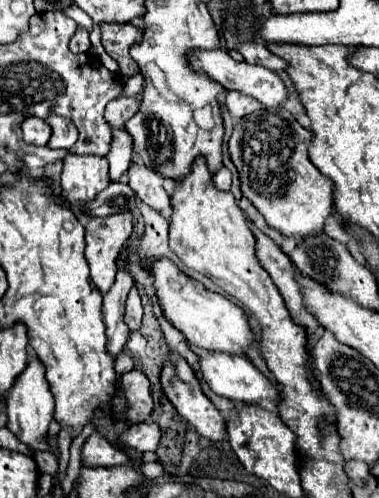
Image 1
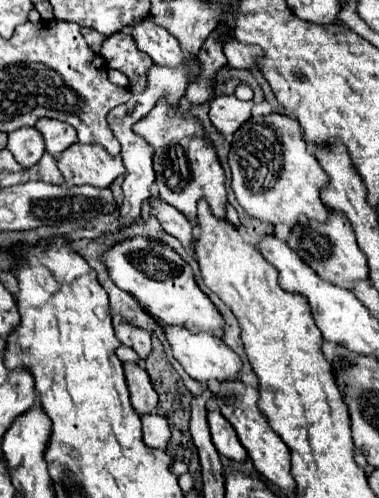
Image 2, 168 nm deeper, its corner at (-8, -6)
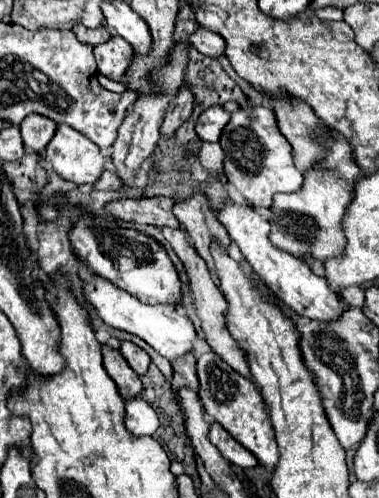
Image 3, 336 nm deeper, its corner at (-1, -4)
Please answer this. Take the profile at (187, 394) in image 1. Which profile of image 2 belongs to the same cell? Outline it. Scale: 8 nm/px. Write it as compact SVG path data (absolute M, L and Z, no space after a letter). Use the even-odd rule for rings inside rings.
M208 412L208 424L212 432L212 442L220 456L226 456L236 462L244 462L248 458L244 446L238 442L234 428L228 424L228 420L224 420L220 412Z

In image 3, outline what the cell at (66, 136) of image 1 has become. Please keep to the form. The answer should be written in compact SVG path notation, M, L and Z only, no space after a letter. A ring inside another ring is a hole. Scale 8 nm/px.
M29 114L25 118L25 122L21 122L21 136L23 136L23 144L33 150L33 152L43 152L45 146L49 144L49 140L53 138L57 124L49 118L41 118L39 114Z

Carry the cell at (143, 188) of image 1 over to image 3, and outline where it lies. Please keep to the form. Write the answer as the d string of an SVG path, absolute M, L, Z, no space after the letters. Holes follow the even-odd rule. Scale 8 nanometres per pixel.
M163 226L161 228L161 232L163 232L163 236L165 236L165 240L171 244L171 248L175 250L175 254L183 260L183 264L185 264L185 268L187 268L187 276L189 276L189 282L191 282L191 290L193 290L193 298L195 298L195 306L197 306L197 314L199 314L199 318L203 320L203 330L205 330L205 334L207 334L207 344L233 368L233 370L237 370L239 374L243 374L243 376L249 376L249 380L251 380L251 374L249 374L249 368L247 368L247 362L245 362L245 356L243 356L243 352L239 350L239 346L237 346L237 342L233 340L233 336L229 334L229 330L227 330L227 324L225 324L225 298L223 298L223 294L217 290L217 286L215 286L215 282L211 280L211 274L209 274L209 270L207 270L207 264L205 264L205 260L197 254L197 250L195 250L195 246L187 240L187 234L185 234L185 230L181 230L181 228L169 228L169 226Z

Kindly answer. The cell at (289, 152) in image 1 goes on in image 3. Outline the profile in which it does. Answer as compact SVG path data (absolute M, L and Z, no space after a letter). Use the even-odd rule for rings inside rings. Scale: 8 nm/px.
M257 106L257 108L233 112L227 128L221 134L221 148L225 152L223 170L225 170L227 180L245 196L245 200L251 206L269 208L273 204L273 196L275 194L279 194L279 192L297 192L297 190L303 188L303 176L293 166L293 150L291 150L287 138L281 136L275 112L269 106Z

